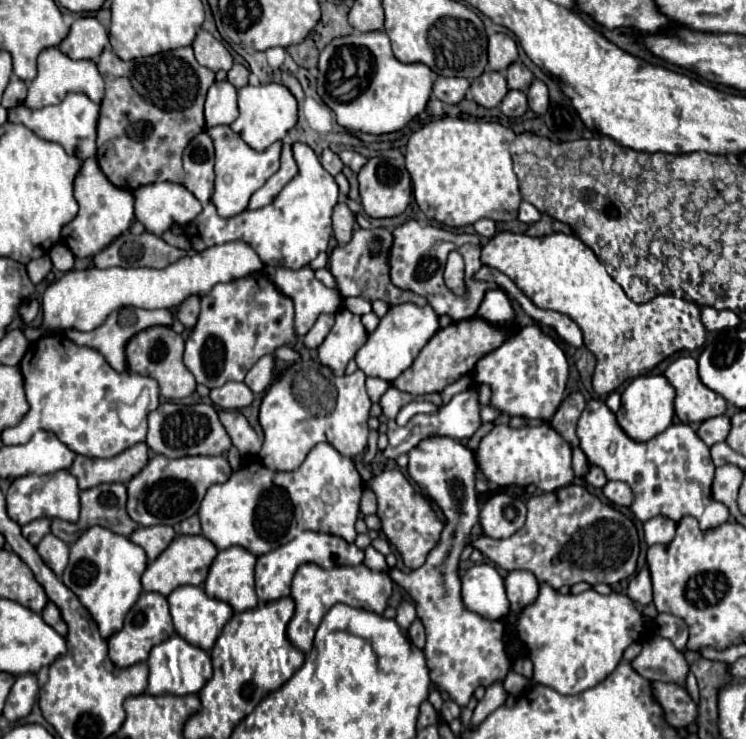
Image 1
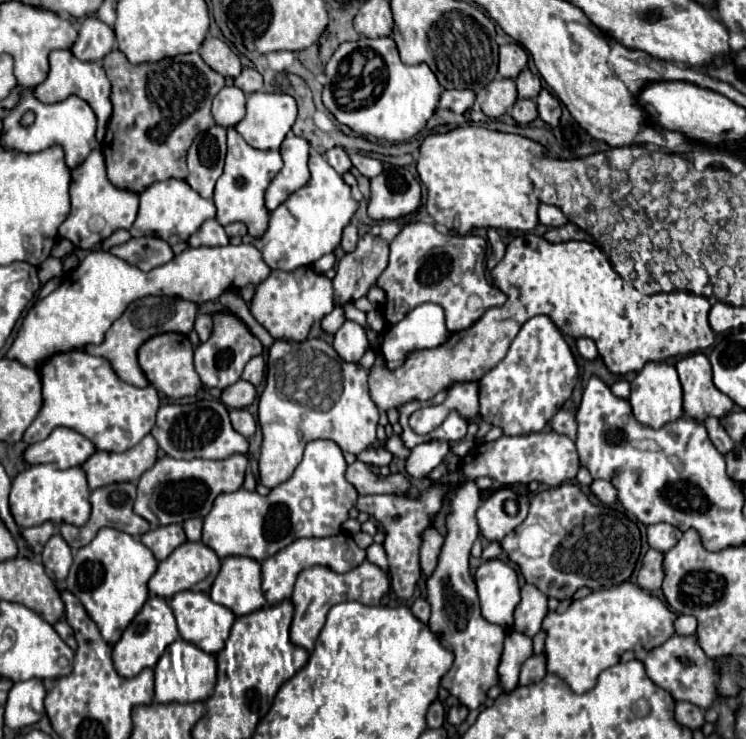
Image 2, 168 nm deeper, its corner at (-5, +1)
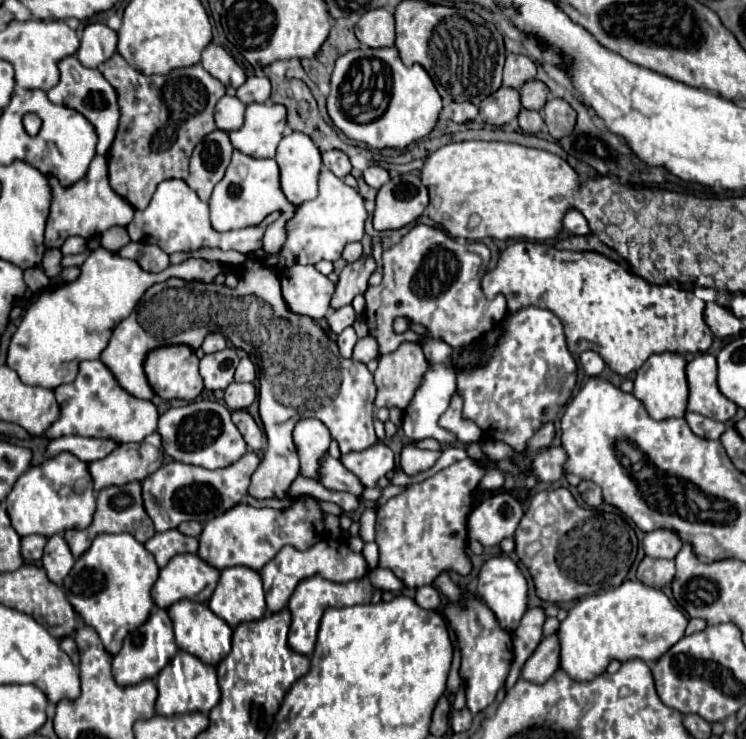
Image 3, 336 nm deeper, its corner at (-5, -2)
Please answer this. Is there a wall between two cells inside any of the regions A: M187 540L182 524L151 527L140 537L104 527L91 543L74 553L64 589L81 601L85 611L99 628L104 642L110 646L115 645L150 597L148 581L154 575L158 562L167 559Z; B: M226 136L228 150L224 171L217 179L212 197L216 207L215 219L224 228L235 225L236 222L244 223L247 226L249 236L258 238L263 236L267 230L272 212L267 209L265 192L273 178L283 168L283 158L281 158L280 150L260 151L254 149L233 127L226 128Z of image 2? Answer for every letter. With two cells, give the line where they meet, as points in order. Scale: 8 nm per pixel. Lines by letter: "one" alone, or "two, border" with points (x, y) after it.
A: two, border (139, 537), (152, 552), (157, 562)
B: one

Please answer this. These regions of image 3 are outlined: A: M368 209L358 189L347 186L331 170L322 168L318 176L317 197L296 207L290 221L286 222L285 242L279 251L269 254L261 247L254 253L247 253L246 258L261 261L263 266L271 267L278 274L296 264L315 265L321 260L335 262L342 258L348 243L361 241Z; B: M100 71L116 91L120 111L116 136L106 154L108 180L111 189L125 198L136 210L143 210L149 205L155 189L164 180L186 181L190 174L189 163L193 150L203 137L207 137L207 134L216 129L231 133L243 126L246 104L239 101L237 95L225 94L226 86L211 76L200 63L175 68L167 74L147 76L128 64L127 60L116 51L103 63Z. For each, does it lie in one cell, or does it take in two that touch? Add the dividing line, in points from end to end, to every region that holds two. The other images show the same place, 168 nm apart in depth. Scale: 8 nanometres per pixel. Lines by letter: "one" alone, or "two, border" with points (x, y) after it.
A: one
B: two, border (225, 95), (214, 105), (213, 120), (216, 128)

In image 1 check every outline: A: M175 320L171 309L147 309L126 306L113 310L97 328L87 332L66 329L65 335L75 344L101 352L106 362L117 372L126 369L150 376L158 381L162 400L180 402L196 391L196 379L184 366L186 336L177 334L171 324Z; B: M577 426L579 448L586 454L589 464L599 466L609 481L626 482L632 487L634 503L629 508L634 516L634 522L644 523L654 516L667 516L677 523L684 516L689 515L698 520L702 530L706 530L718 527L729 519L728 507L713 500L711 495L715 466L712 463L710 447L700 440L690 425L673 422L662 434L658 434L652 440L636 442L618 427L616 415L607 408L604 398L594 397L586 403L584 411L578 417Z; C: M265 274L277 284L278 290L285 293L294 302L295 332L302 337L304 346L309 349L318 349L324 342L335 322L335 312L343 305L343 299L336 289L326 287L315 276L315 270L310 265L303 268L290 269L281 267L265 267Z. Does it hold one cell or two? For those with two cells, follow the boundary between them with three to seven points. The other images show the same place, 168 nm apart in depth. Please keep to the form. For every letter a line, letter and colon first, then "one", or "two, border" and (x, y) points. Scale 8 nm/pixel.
A: two, border (169, 327), (167, 325), (151, 325), (138, 331), (125, 345), (124, 356), (127, 368)
B: one
C: two, border (334, 313), (322, 313), (303, 337)

